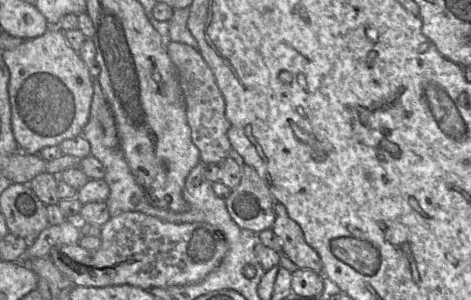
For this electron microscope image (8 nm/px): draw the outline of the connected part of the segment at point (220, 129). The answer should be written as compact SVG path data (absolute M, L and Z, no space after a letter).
M170 41L166 48L177 69L179 84L185 99L191 139L199 149L200 162L208 165L221 164L234 153L228 138L230 122L225 114L225 100L216 83L214 74L198 49L176 41Z

